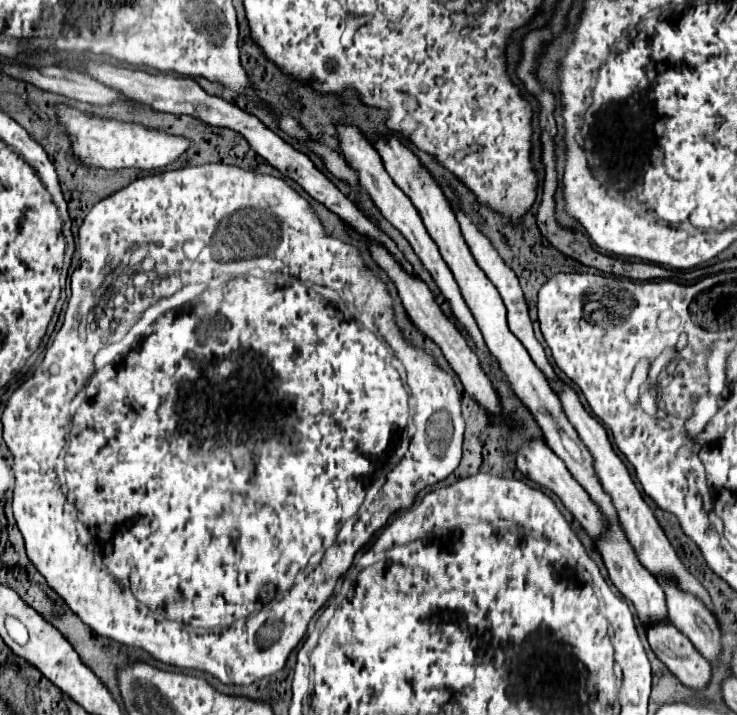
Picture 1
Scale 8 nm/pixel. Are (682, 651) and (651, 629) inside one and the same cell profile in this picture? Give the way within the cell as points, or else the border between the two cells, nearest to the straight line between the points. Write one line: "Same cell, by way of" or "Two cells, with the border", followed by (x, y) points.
Same cell, by way of (665, 641)

